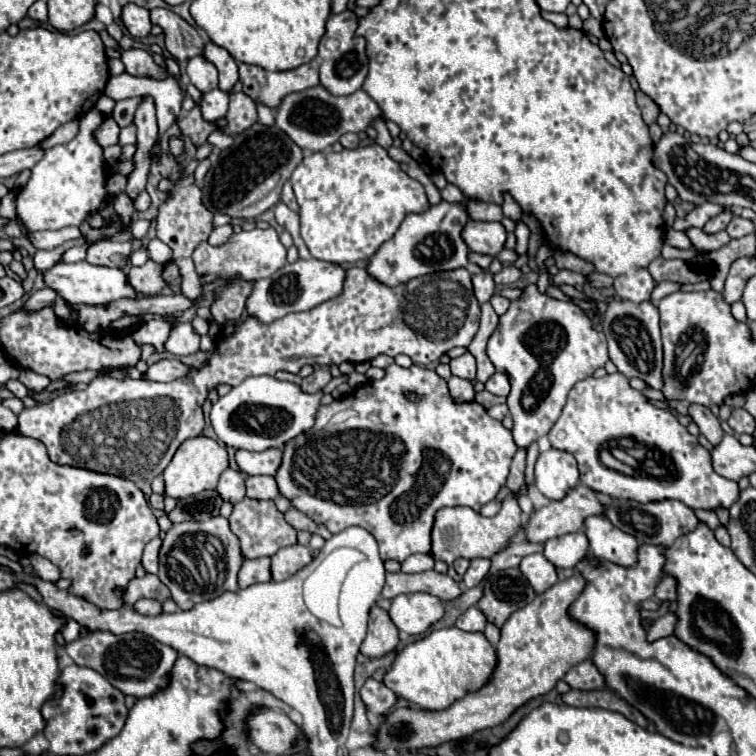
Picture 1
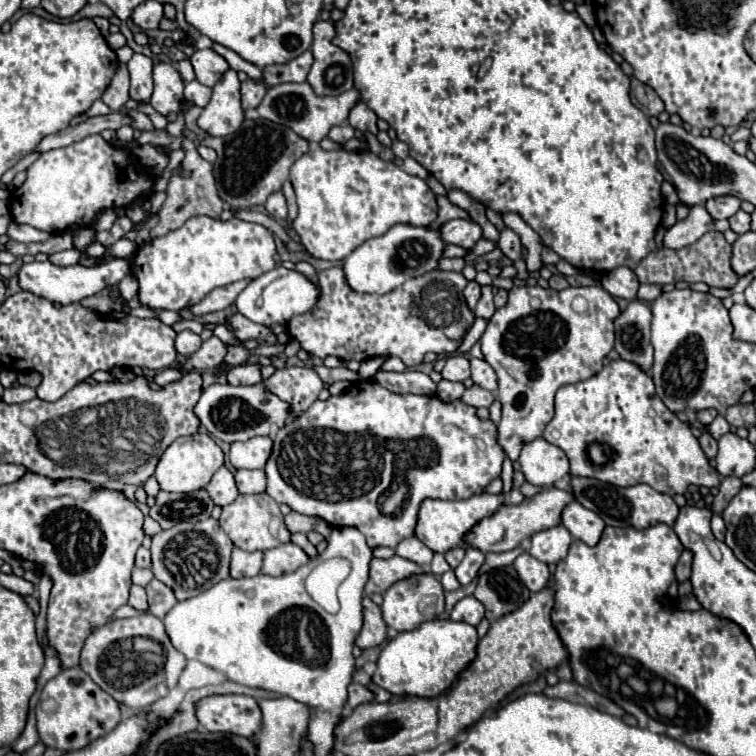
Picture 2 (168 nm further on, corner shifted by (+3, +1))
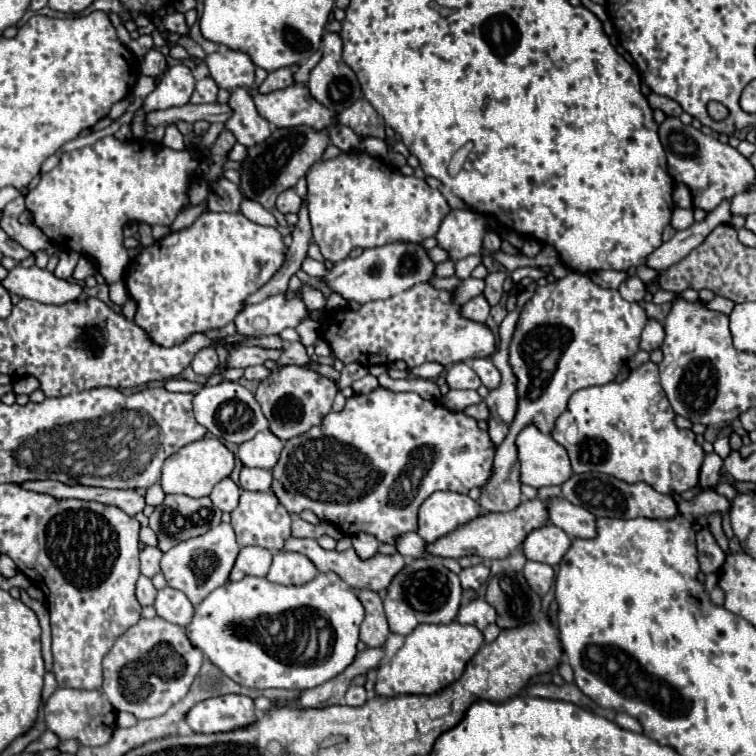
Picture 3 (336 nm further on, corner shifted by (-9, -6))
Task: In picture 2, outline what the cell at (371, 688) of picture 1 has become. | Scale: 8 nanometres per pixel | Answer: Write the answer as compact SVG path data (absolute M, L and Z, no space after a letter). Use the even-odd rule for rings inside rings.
M352 682L352 684L348 686L348 706L356 708L358 704L372 702L372 700L374 700L374 694L372 694L372 692L370 692L366 686L356 684L356 682Z

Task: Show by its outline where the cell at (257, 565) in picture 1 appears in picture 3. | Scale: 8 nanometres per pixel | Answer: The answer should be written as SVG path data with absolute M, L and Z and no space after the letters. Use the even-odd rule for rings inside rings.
M242 547L240 555L236 559L236 565L230 573L230 581L244 579L244 575L254 577L266 577L268 569L272 565L272 553L262 547Z

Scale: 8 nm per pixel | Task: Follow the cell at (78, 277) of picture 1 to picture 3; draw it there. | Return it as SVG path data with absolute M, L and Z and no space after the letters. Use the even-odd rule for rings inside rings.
M16 265L2 285L20 297L48 305L64 305L68 301L76 301L82 295L82 287L76 281L58 279L52 271L40 269L36 265L30 269Z

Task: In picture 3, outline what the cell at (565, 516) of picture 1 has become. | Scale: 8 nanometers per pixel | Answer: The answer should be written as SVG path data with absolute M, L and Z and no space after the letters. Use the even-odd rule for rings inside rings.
M532 499L520 503L514 511L508 513L486 513L470 523L458 527L454 533L438 539L436 543L428 545L428 551L438 557L464 557L464 555L478 555L486 561L490 559L506 559L512 551L520 549L520 543L534 531L548 525L548 503L542 499Z

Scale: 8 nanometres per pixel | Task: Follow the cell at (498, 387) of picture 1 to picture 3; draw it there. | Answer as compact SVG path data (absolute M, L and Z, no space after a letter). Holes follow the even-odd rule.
M474 359L470 365L486 389L492 391L500 385L500 371L494 367L494 363L490 359Z

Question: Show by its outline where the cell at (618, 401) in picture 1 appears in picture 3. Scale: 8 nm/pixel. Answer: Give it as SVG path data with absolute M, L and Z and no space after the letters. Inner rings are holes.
M652 361L642 363L638 369L634 369L628 379L624 379L622 383L606 383L600 387L586 387L576 391L570 401L566 411L558 417L556 427L552 431L554 441L558 441L562 447L566 447L570 461L572 461L572 469L574 473L590 473L590 471L598 471L598 473L606 473L612 475L620 481L626 483L648 483L650 487L654 487L660 493L666 495L674 495L674 493L684 493L692 487L698 485L698 477L700 477L700 467L702 467L702 459L704 459L704 449L696 443L696 435L692 429L678 429L676 423L676 413L672 411L662 387L660 387L660 375L658 375L658 365ZM570 425L578 427L578 445L570 445L564 439L564 433ZM582 445L586 445L588 449L582 451Z

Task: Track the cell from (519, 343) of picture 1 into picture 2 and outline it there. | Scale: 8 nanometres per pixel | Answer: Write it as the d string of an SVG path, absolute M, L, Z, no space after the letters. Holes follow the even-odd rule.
M594 284L594 286L568 286L564 290L552 290L552 288L542 288L542 286L522 286L522 288L512 288L510 290L510 298L508 304L504 308L498 308L494 312L494 316L490 318L490 324L486 328L486 332L480 338L482 344L482 354L484 360L494 368L496 376L498 376L498 394L500 394L500 402L502 402L502 420L498 422L498 444L502 446L502 450L508 454L510 460L518 460L520 456L520 448L524 444L524 440L534 440L538 436L542 436L546 424L552 420L554 416L554 394L560 386L564 384L572 384L572 382L580 382L586 380L590 376L594 376L596 372L602 370L602 360L608 356L608 352L614 348L614 320L620 316L620 306L616 304L616 300L604 292L602 286Z

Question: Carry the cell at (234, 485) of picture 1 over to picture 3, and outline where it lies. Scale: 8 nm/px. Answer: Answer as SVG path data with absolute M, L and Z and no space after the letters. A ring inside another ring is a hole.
M228 477L228 479L224 479L224 481L220 481L214 489L212 489L212 493L210 493L210 499L212 499L212 503L218 507L218 509L222 509L222 511L234 511L236 509L236 503L240 501L240 487Z

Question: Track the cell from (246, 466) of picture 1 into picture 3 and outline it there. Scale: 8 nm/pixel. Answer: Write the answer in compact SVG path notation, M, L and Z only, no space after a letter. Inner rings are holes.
M270 431L258 433L254 439L240 445L238 457L246 467L258 467L258 469L272 469L280 457L284 443L276 439Z

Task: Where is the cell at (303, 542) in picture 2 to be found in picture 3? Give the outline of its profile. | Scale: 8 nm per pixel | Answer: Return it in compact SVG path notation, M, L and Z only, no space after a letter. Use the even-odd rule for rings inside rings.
M290 537L288 541L286 541L286 545L284 545L284 549L286 551L296 551L296 553L302 553L302 555L306 555L314 565L316 565L316 569L318 571L334 571L336 575L340 575L342 579L344 579L344 583L348 583L352 589L370 589L370 591L382 591L382 589L386 589L388 587L388 583L402 571L402 567L406 565L404 563L404 559L402 559L402 555L400 553L396 553L396 555L390 555L390 557L386 557L386 555L374 555L372 559L368 559L368 561L362 561L362 559L358 559L356 557L356 553L354 553L354 549L348 549L348 551L342 551L342 553L338 553L338 551L326 551L326 549L322 549L320 545L318 545L318 541L316 539L296 539L296 537Z

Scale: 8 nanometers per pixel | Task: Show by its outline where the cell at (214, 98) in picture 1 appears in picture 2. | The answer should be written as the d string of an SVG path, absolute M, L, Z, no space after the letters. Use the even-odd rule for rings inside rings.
M192 80L192 82L186 82L186 88L184 88L184 100L188 102L194 102L196 106L204 108L208 104L212 96L212 88L200 84L198 80Z

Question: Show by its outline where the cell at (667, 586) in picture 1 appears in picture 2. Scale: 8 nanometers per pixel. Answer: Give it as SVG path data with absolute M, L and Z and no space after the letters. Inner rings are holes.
M684 550L676 564L676 578L678 578L678 582L684 582L690 578L690 574L692 574L692 552Z

